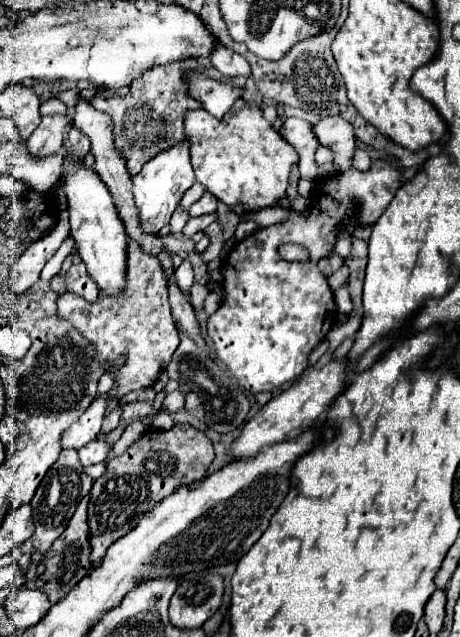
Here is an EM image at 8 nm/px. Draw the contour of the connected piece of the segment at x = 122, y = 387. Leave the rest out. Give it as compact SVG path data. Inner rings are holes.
M131 238L127 244L127 284L123 292L115 296L99 292L95 302L87 302L83 296L75 296L73 292L59 294L57 316L67 320L95 346L95 360L105 366L107 374L113 374L119 396L153 386L179 346L179 332L173 324L167 300L167 276L159 264L159 258L143 252L139 242ZM117 358L125 358L125 362L121 366L109 364Z

